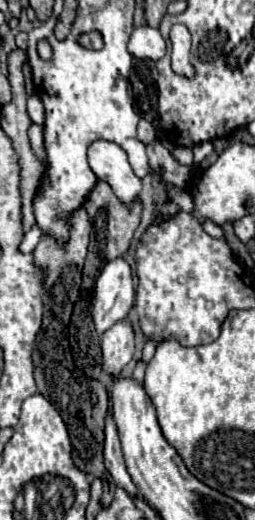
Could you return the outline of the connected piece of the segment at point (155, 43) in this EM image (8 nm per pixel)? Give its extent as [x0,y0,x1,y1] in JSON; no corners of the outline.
[129,25,165,61]

